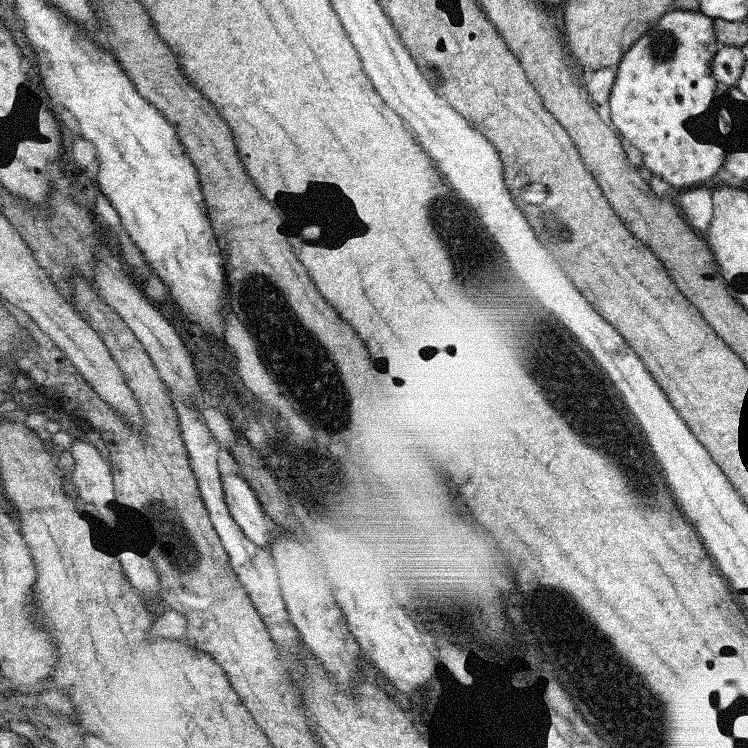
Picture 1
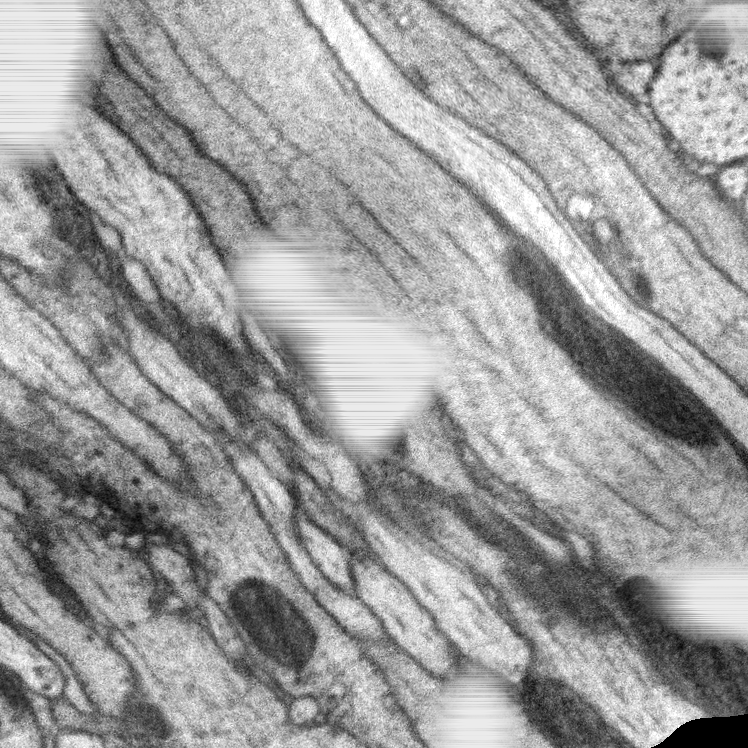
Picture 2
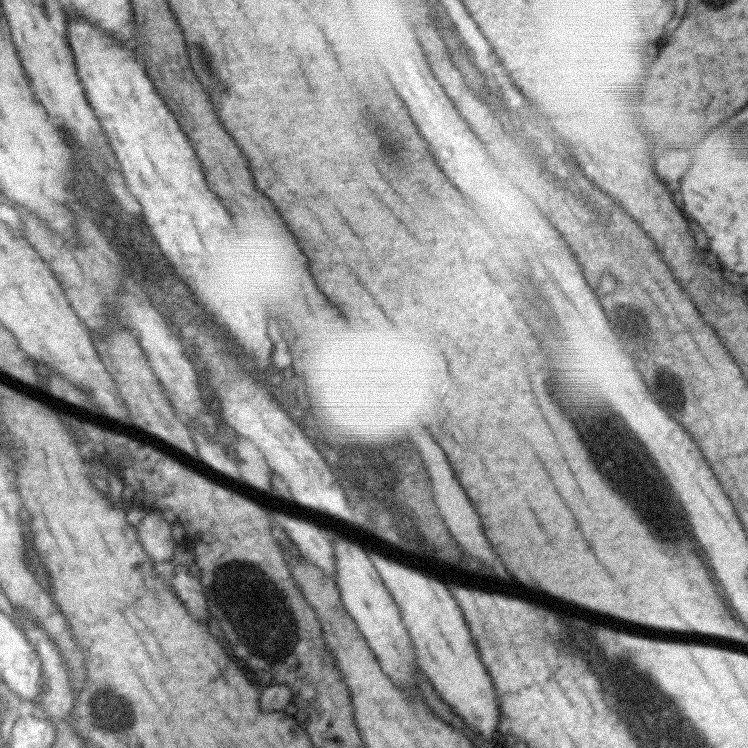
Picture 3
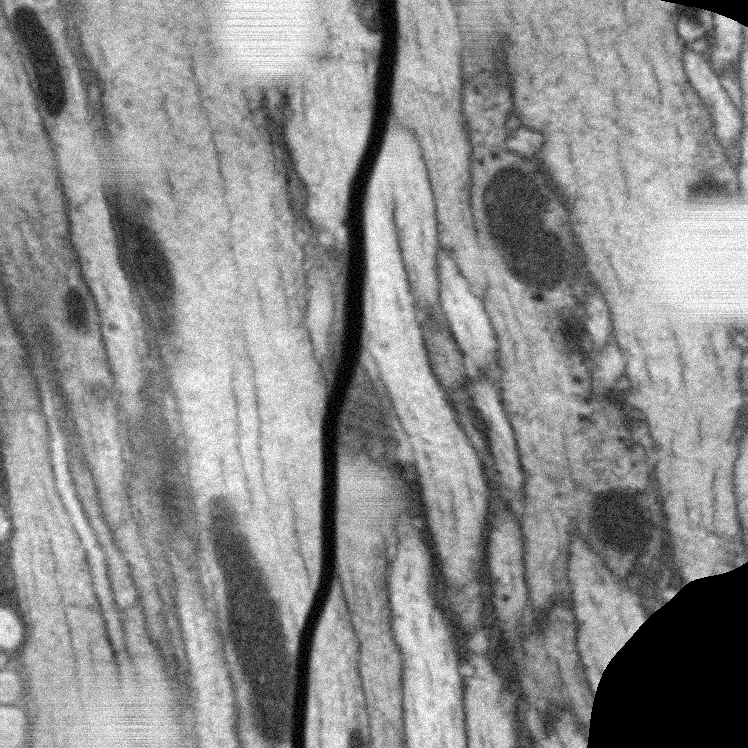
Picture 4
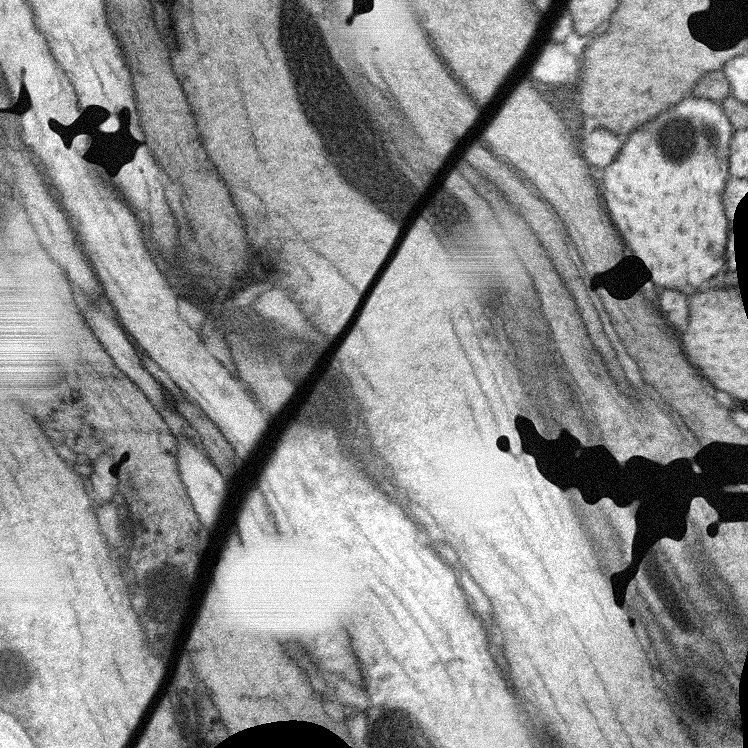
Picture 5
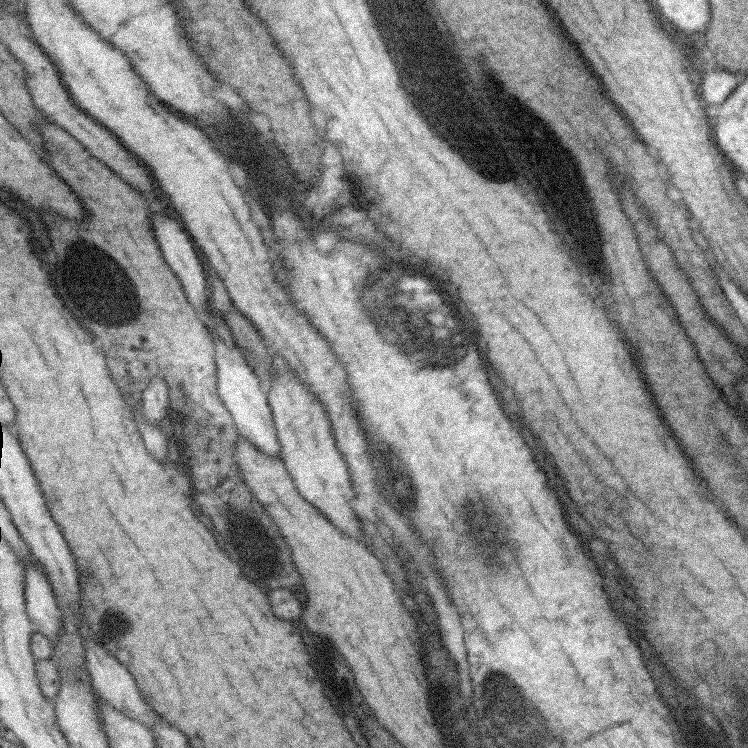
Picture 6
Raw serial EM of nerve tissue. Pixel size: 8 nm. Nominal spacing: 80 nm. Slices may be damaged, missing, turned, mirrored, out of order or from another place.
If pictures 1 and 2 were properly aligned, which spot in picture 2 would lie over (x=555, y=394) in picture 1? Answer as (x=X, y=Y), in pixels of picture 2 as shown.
(x=631, y=406)

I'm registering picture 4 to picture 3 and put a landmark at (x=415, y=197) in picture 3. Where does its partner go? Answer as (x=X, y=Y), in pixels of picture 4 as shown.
(x=251, y=575)

